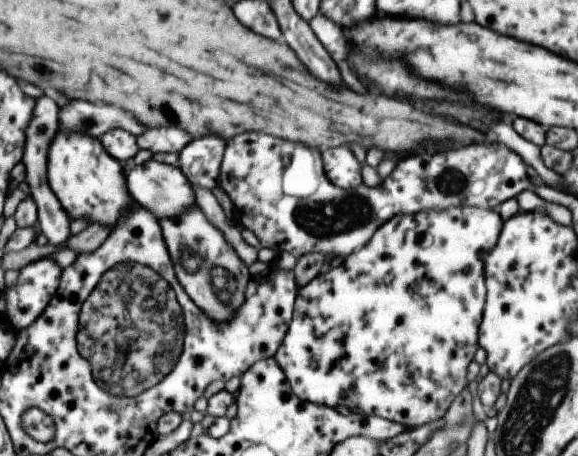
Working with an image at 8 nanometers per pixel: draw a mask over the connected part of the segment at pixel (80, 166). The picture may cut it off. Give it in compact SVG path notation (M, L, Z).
M59 131L52 137L46 157L47 185L70 220L87 218L89 222L113 226L113 222L117 222L117 218L125 214L125 208L129 204L129 194L125 192L124 176L123 164L114 160L104 150L99 139L89 137L85 132L66 133L65 131Z

